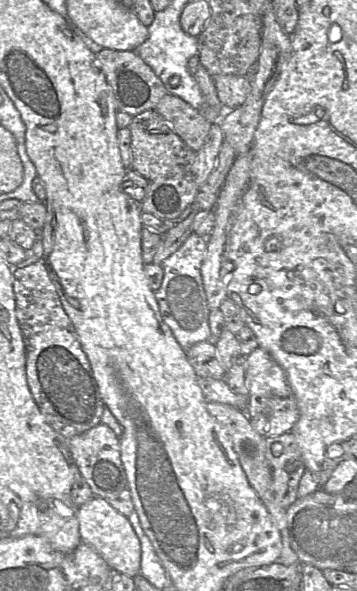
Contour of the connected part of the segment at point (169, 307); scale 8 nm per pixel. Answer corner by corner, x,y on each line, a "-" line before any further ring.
193,232
181,247
161,264
164,271
163,281
155,292
163,321
170,327
175,339
185,351
195,343
213,340
209,324
211,309
201,274
206,251
207,238

